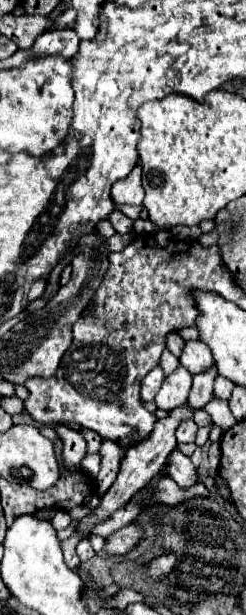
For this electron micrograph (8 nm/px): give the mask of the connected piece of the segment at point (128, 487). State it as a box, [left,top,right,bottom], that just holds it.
[79,405,193,531]

